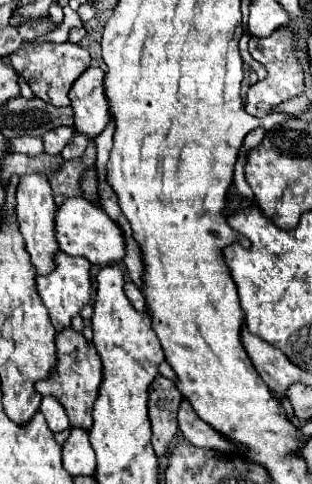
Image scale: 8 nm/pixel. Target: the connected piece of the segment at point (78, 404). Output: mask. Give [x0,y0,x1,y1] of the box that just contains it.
[36,329,102,429]

